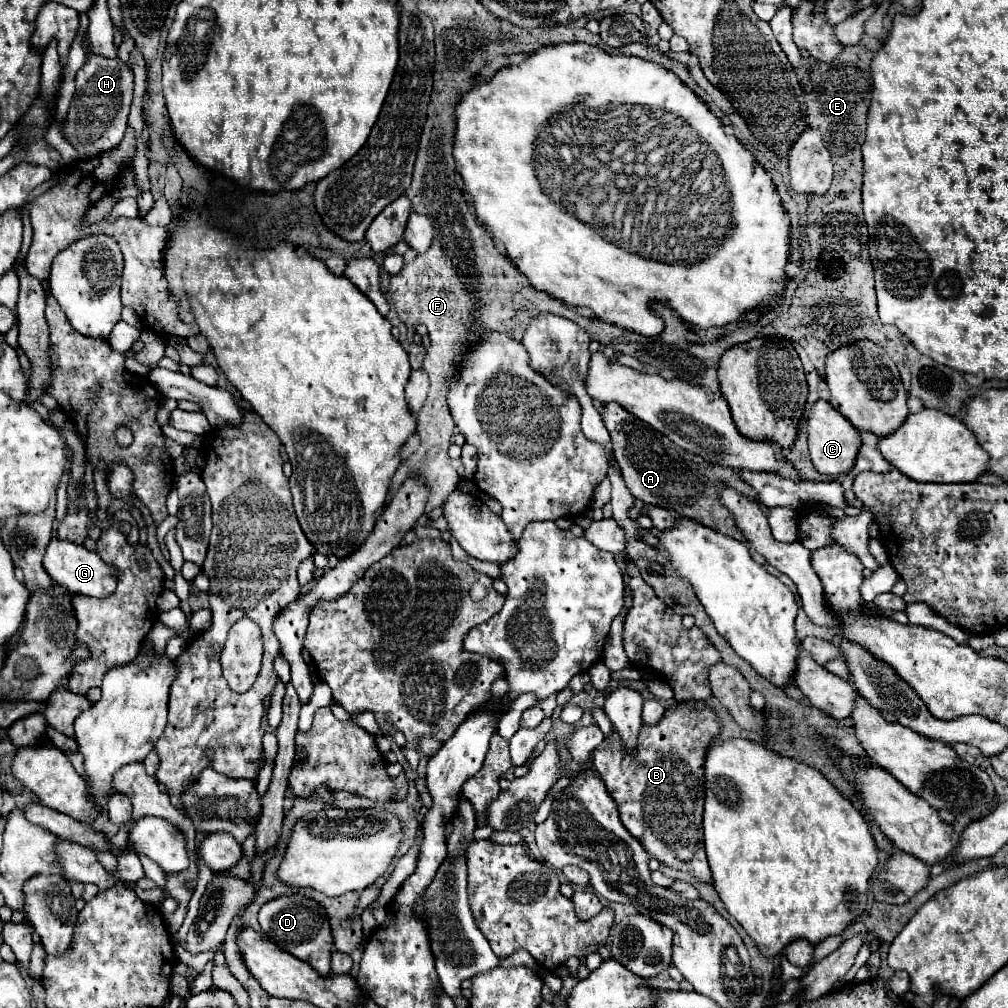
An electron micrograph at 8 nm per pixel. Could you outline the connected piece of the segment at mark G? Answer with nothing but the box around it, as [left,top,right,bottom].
[43,538,117,598]

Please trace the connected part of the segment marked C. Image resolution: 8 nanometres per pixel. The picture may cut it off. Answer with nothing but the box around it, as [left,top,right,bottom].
[807,400,861,476]

